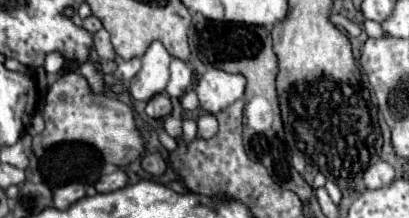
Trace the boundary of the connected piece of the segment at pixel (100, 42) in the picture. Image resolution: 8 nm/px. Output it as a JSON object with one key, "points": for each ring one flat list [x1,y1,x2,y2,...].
{"points":[[98,30,94,34,94,50,98,52,98,56,102,60,114,60,116,58,116,52,114,52,112,42,110,42,110,34,106,30]]}

